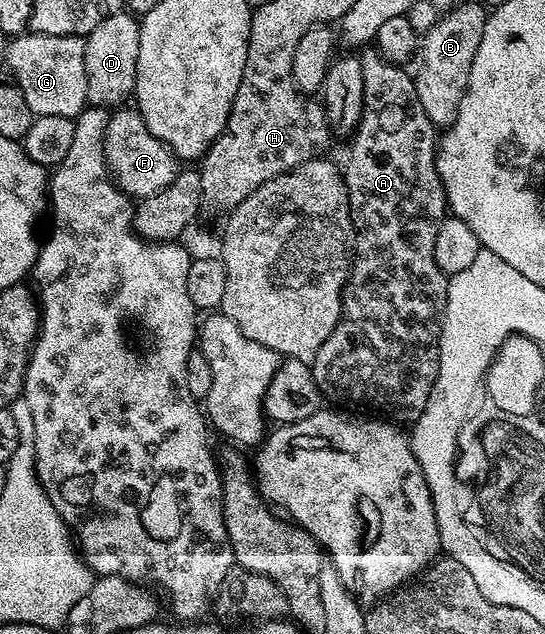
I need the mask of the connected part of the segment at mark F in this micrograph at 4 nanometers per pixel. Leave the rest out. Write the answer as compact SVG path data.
M134 106L119 107L111 115L106 127L104 150L106 164L110 167L118 187L131 198L151 196L164 190L164 186L172 183L180 171L180 161L174 151L164 142L160 142L160 138L156 138L152 130L148 130L144 118Z

